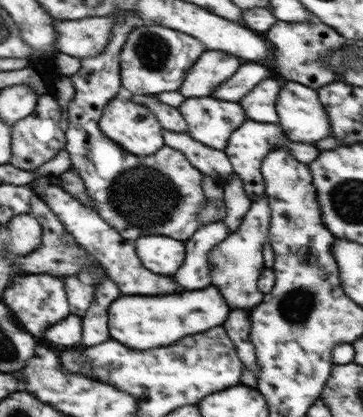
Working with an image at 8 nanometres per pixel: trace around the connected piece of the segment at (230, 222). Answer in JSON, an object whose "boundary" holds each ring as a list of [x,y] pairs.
{"boundary":[[[232,174],[223,189],[223,202],[226,204],[226,218],[223,224],[232,232],[236,233],[241,224],[241,218],[248,212],[251,200],[244,192],[243,181]]]}

